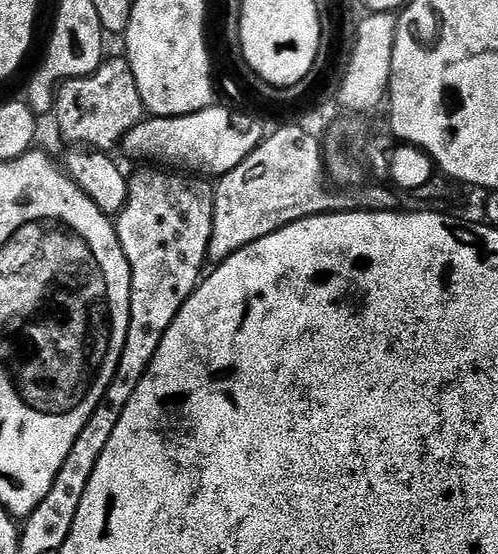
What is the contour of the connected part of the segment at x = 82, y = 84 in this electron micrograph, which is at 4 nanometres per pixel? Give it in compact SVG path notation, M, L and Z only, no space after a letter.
M107 58L96 68L99 69L89 73L88 76L75 74L58 85L53 117L55 116L55 124L59 127L60 134L68 140L68 145L86 146L97 152L111 154L122 145L125 136L144 121L145 109L141 94L137 90L137 78L133 78L133 70L126 58L119 60Z

